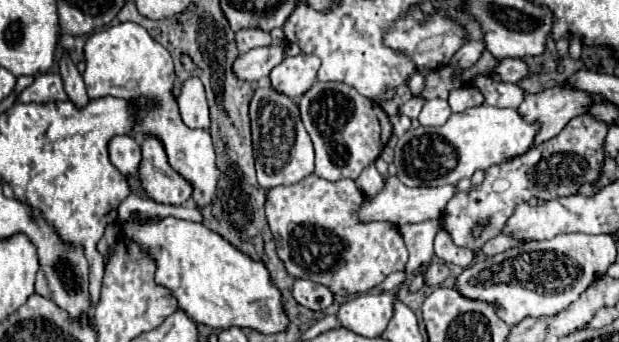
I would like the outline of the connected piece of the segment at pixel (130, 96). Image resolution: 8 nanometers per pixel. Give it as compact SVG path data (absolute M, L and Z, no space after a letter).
M125 22L93 34L85 44L85 62L87 68L83 80L91 100L113 96L127 102L139 102L141 98L147 98L147 108L137 110L131 134L139 138L153 136L161 140L171 168L193 184L193 200L199 204L211 202L219 178L213 142L207 130L189 128L181 120L179 106L173 96L175 68L171 54L159 42L155 42L143 26Z

